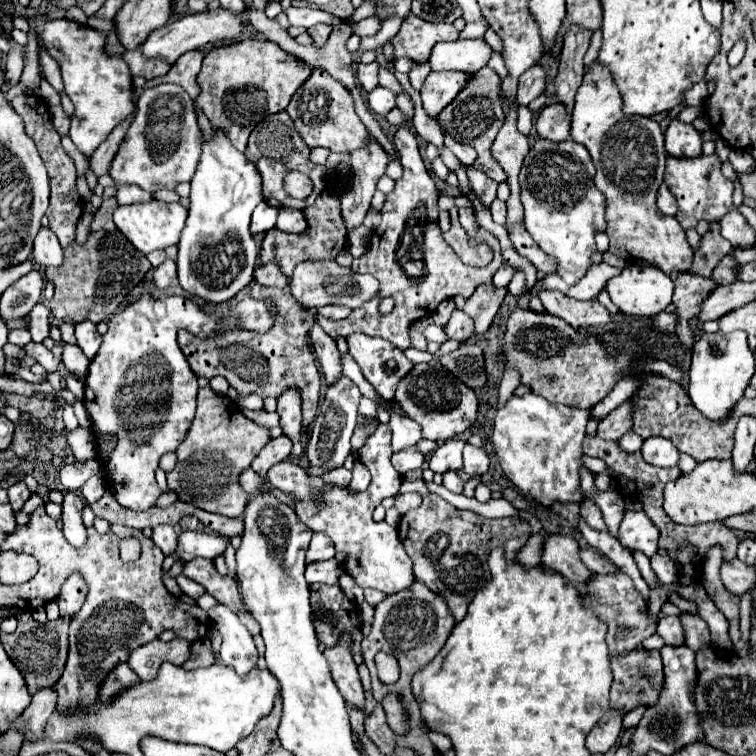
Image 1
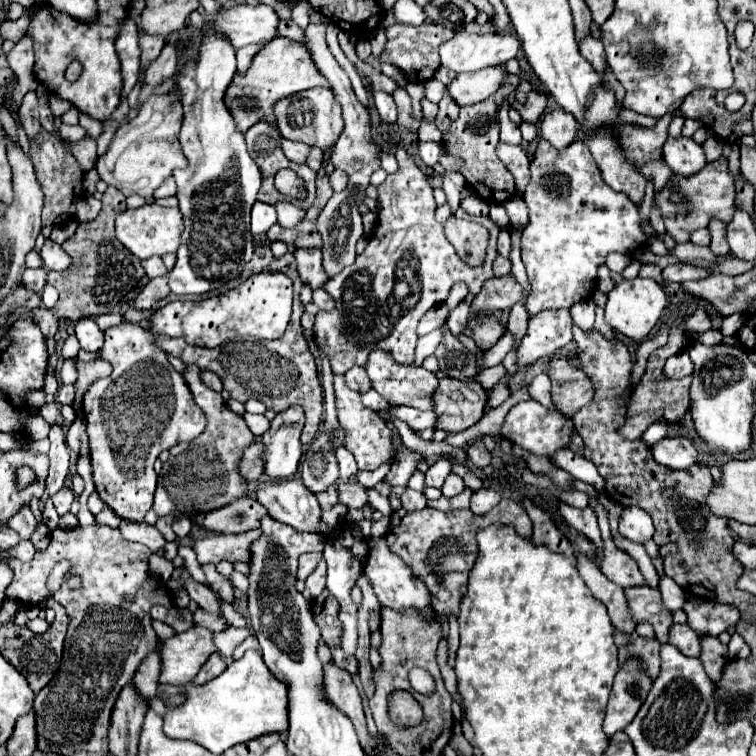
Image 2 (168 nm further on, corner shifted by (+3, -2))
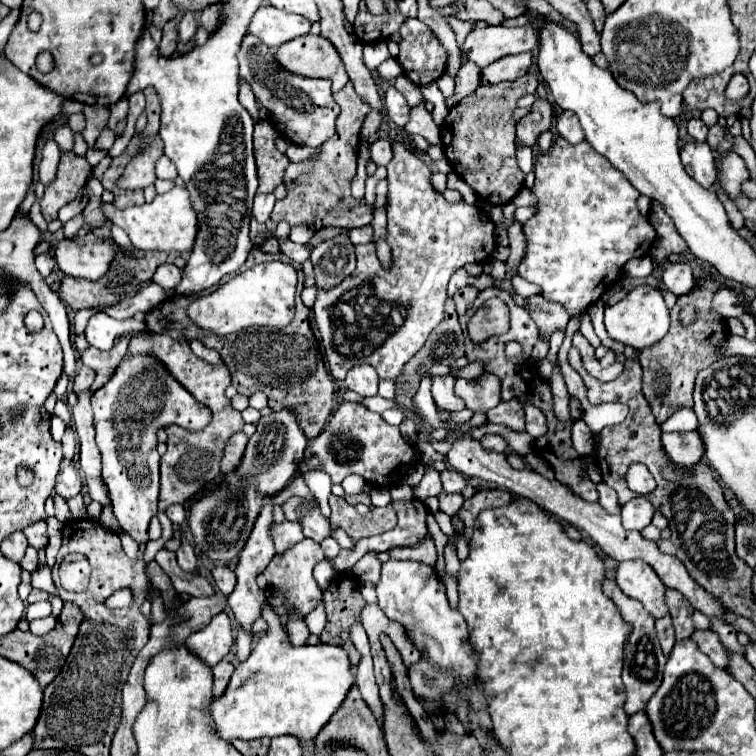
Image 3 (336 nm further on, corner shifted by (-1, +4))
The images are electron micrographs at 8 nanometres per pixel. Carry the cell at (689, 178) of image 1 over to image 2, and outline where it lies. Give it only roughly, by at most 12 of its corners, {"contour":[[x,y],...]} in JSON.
{"contour":[[728,158],[690,178],[676,176],[684,204],[656,194],[666,232],[676,244],[712,218],[736,212]]}

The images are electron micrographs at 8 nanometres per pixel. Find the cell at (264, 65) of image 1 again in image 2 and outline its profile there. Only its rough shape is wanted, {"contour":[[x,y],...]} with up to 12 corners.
{"contour":[[278,36],[234,76],[226,106],[246,132],[276,100],[330,86],[302,42]]}

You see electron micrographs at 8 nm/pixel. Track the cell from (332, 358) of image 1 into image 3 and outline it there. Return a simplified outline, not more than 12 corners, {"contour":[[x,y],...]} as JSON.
{"contour":[[342,402],[300,470],[388,488],[416,460],[396,426]]}

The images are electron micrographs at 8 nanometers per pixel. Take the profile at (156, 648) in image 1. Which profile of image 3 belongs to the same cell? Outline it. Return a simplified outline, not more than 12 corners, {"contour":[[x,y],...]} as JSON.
{"contour":[[226,612],[186,640],[204,664],[220,662],[234,642]]}

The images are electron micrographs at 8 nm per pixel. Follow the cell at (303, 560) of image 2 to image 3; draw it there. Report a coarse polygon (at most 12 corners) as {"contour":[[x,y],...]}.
{"contour":[[304,538],[276,554],[264,576],[304,616],[322,592],[312,576],[320,544]]}

